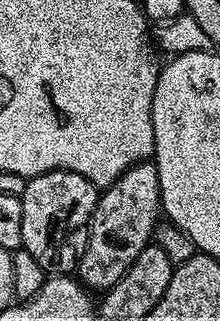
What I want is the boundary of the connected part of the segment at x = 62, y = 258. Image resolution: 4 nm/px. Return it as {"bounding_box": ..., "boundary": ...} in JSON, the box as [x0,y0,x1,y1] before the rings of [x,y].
{"bounding_box":[20,172,98,274],"boundary":[[[44,172],[41,176],[34,176],[28,180],[28,185],[23,196],[20,197],[22,202],[22,248],[23,251],[34,254],[34,258],[38,262],[38,266],[42,266],[45,273],[48,274],[68,274],[79,265],[80,255],[84,253],[84,249],[88,246],[88,233],[92,223],[92,211],[96,208],[98,199],[98,189],[96,185],[91,184],[86,178],[82,178],[82,174],[77,172]]]}

